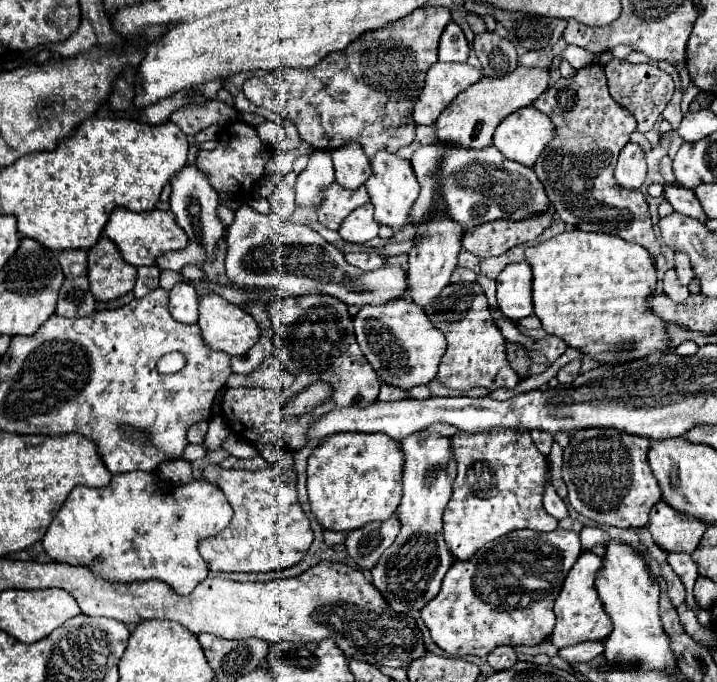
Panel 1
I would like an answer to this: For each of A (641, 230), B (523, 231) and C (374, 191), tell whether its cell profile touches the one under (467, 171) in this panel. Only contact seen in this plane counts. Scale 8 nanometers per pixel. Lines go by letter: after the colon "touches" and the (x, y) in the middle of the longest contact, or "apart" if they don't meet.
A: touches (543, 186)
B: touches (508, 220)
C: touches (419, 190)

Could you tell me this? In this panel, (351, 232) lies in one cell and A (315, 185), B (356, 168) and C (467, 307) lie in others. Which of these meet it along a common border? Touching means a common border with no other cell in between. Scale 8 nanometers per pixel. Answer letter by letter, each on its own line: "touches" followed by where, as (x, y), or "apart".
A: apart
B: apart
C: apart

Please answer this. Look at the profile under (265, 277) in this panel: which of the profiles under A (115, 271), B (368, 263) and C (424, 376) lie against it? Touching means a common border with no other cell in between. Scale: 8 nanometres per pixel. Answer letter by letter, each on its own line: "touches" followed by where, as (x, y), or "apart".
A: apart
B: touches (361, 269)
C: touches (383, 303)

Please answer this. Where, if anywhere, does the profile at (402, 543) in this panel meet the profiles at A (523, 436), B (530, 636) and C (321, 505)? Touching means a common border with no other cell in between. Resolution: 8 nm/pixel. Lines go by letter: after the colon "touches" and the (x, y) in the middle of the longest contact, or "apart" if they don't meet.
A: touches (448, 500)
B: touches (440, 586)
C: touches (402, 475)

